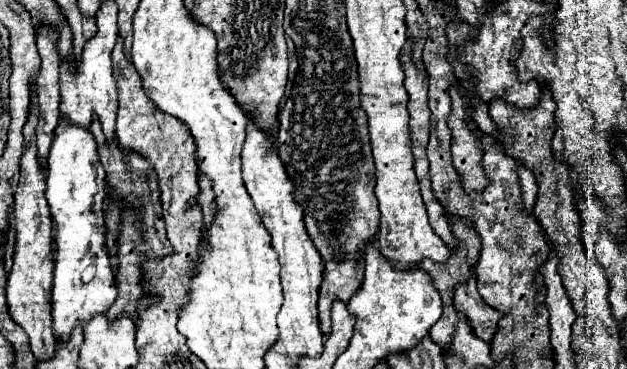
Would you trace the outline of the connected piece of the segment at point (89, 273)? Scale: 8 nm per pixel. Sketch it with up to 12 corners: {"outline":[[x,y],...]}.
{"outline":[[59,118],[47,156],[57,224],[53,334],[107,314],[105,170]]}

